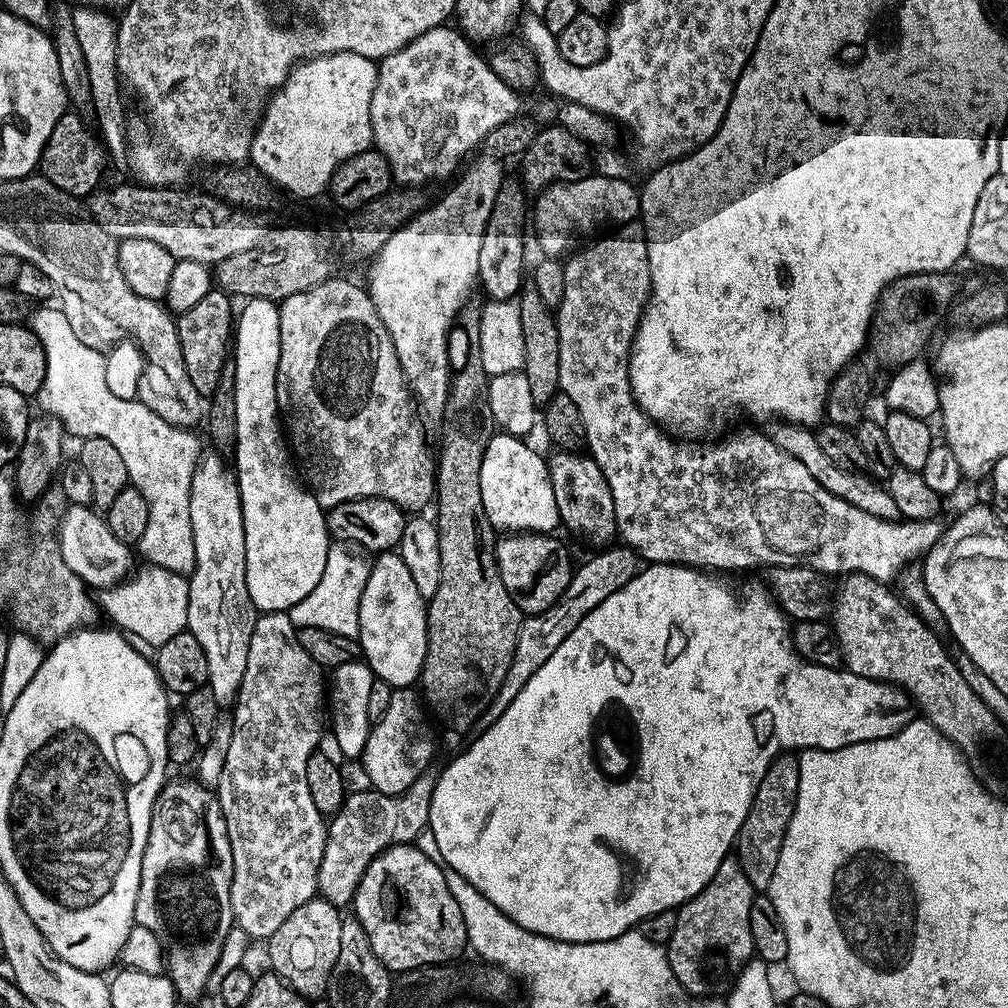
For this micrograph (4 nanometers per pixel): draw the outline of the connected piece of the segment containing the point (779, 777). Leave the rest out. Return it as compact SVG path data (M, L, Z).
M781 754L766 770L766 778L758 782L754 802L742 822L734 845L734 859L740 863L753 889L767 890L770 878L778 866L778 854L798 798L798 770L800 761L795 755Z

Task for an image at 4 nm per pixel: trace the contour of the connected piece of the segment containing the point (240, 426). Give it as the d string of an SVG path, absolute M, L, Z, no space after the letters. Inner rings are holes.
M248 298L243 301L244 309L239 309L234 320L234 359L237 362L237 373L234 379L234 399L237 403L237 440L234 453L234 471L236 481L240 487L240 505L242 506L242 522L244 523L244 533L246 534L246 590L250 590L250 602L256 607L257 613L265 612L288 612L314 586L318 586L318 578L322 578L322 570L326 570L328 561L328 549L330 547L330 537L328 534L328 517L325 509L321 508L312 493L312 489L307 487L305 481L292 469L294 456L286 443L286 432L282 427L280 419L280 407L276 401L276 371L278 370L278 358L280 357L280 306L277 301L266 298Z

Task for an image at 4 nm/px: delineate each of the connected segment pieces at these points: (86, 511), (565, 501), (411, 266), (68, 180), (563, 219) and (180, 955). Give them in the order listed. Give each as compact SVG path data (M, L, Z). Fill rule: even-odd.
M73 504L66 508L59 517L54 533L66 566L70 566L70 570L74 570L74 574L78 574L78 578L82 578L82 582L94 590L111 588L123 581L134 568L133 549L114 538L107 519L95 507Z
M556 450L553 456L547 457L550 482L554 486L554 502L558 502L561 525L572 532L577 532L584 540L593 540L596 546L608 546L617 539L616 515L614 514L614 494L610 494L610 486L606 482L606 474L594 462L590 454L580 450Z
M484 154L481 160L474 161L464 173L459 173L460 181L433 208L432 205L425 207L413 220L402 225L389 238L386 246L382 246L382 250L371 257L369 263L372 265L368 268L366 291L378 318L394 342L394 350L398 354L408 389L415 396L421 413L429 421L439 421L444 415L448 385L452 382L452 372L448 367L448 332L456 322L460 307L468 303L478 284L478 250L482 246L486 218L490 218L494 198L498 198L498 190L506 179L500 164L503 163L491 154Z
M68 110L62 118L58 118L58 122L54 126L54 130L50 134L50 138L46 142L46 146L42 150L42 158L38 169L39 175L45 176L50 182L54 182L54 186L58 186L62 190L66 190L70 195L77 198L87 198L101 187L100 179L104 176L104 160L106 164L106 149L102 143L101 137L95 131L88 129L88 124L75 111Z
M591 175L549 184L535 197L536 204L534 200L530 220L536 223L536 236L540 239L540 248L545 257L563 257L573 247L571 244L575 240L583 236L595 237L601 230L615 230L622 224L633 223L640 216L640 192L637 185L635 188L628 180Z
M199 779L180 780L177 784L165 783L163 790L152 807L152 821L150 822L150 834L146 842L146 850L142 854L142 878L138 886L138 902L136 903L136 924L141 924L148 930L152 930L164 949L166 961L166 975L176 987L177 997L181 1001L199 1001L207 993L207 978L214 970L215 963L222 954L223 944L228 935L234 932L234 921L232 918L232 907L230 906L230 886L232 885L232 871L234 870L234 858L230 850L230 838L226 834L226 818L222 814L220 798L211 787L200 783Z

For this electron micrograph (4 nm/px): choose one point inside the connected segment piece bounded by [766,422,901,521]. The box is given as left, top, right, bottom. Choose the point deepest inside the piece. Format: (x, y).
(800, 441)

